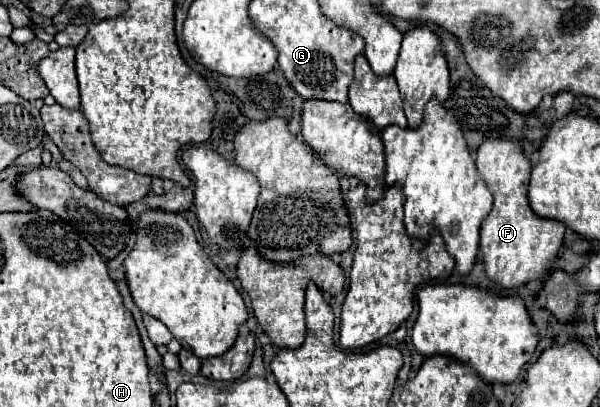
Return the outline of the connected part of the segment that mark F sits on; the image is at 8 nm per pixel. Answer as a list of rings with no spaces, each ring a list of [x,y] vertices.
[[[487,140],[477,148],[475,158],[477,170],[493,194],[493,208],[481,224],[481,244],[483,266],[487,278],[505,292],[513,292],[519,286],[539,280],[549,272],[549,264],[557,258],[563,244],[565,226],[547,218],[539,218],[529,208],[527,186],[531,164],[523,156],[521,144],[515,140]]]

